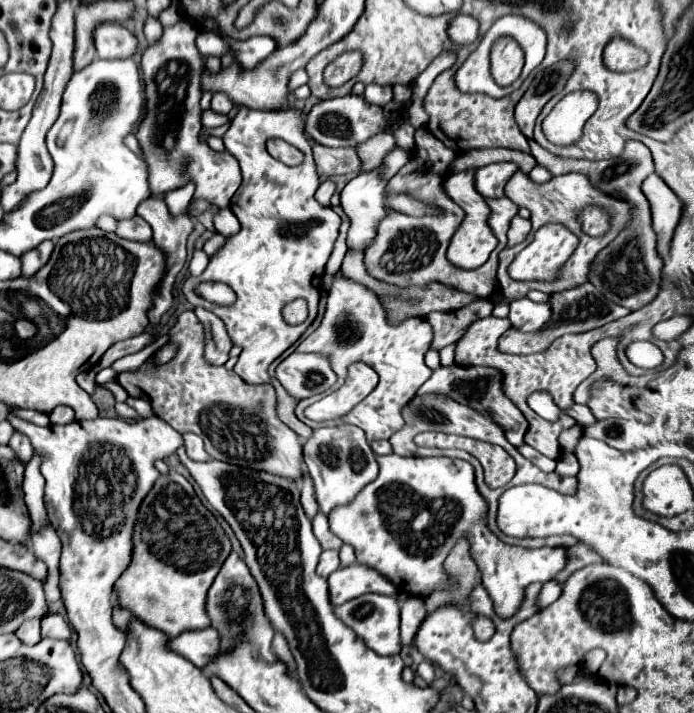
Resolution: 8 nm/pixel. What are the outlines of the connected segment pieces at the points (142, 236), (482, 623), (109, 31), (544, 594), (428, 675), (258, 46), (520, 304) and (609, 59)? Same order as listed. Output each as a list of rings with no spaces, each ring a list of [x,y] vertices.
[[[139,215],[131,217],[131,219],[123,219],[117,225],[115,231],[121,239],[129,239],[129,241],[149,241],[151,239],[151,227],[147,225],[145,219],[141,219]]]
[[[479,617],[473,623],[473,627],[475,627],[475,637],[477,639],[489,639],[489,635],[493,635],[493,629],[495,629],[495,625],[485,617]]]
[[[105,23],[95,29],[97,55],[103,59],[127,59],[139,49],[137,37],[119,23]]]
[[[547,581],[539,593],[539,607],[547,607],[547,605],[551,605],[551,601],[557,601],[561,589],[563,589],[563,585],[559,581]]]
[[[427,662],[419,664],[416,673],[425,679],[427,684],[432,687],[435,678],[435,667],[432,666],[432,664]]]
[[[251,37],[247,41],[235,41],[227,39],[225,41],[235,49],[235,59],[241,61],[247,69],[255,69],[261,61],[265,61],[277,47],[277,43],[271,37]]]
[[[517,299],[509,307],[511,307],[509,311],[511,325],[525,333],[541,329],[551,317],[549,303],[533,303],[531,299]]]
[[[613,37],[613,41],[609,41],[605,47],[603,61],[611,71],[635,71],[647,65],[647,51],[639,49],[637,45],[631,45],[631,41],[623,37]]]

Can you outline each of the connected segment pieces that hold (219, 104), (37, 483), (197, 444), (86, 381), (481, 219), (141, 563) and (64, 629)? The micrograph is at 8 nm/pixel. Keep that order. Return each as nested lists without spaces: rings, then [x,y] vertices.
[[[215,93],[215,95],[213,95],[213,101],[211,101],[211,109],[213,109],[215,113],[227,115],[227,113],[233,109],[233,101],[231,101],[225,93]]]
[[[35,453],[25,469],[25,481],[23,481],[23,493],[25,503],[29,507],[29,517],[33,521],[33,533],[39,531],[47,523],[47,513],[43,505],[43,475],[39,473],[39,465],[43,463],[43,455]]]
[[[185,433],[183,439],[185,439],[187,455],[191,459],[195,459],[195,461],[209,461],[209,455],[207,455],[207,451],[203,447],[203,439],[201,437],[197,437],[195,433]]]
[[[92,369],[87,372],[81,372],[76,376],[76,382],[89,395],[92,395],[97,386],[95,376],[96,373]]]
[[[465,169],[465,171],[459,171],[459,173],[453,173],[449,175],[449,179],[445,181],[445,191],[449,197],[455,199],[455,203],[459,207],[463,207],[463,211],[467,213],[465,215],[465,221],[461,223],[461,227],[457,229],[457,233],[453,235],[451,239],[451,245],[449,245],[449,251],[447,251],[447,259],[457,265],[457,267],[463,267],[463,269],[477,269],[481,267],[491,251],[497,247],[497,237],[493,235],[491,227],[487,225],[487,219],[489,219],[489,207],[485,203],[485,199],[477,193],[475,189],[475,171],[477,169]]]
[[[171,471],[169,475],[161,475],[139,509],[139,519],[133,531],[133,559],[115,583],[119,605],[127,607],[137,619],[143,619],[147,625],[167,633],[169,637],[177,637],[183,631],[207,629],[211,623],[205,611],[207,591],[229,553],[229,537],[217,523],[215,515],[199,501],[193,485],[175,471]]]
[[[45,615],[41,619],[41,637],[51,639],[69,639],[71,629],[61,615]]]

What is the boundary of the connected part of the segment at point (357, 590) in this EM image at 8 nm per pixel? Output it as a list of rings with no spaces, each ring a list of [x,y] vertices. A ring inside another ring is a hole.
[[[353,563],[347,567],[339,567],[335,573],[331,573],[329,593],[331,593],[331,603],[337,607],[343,601],[355,599],[365,593],[397,595],[397,589],[381,573],[375,573],[375,569]]]

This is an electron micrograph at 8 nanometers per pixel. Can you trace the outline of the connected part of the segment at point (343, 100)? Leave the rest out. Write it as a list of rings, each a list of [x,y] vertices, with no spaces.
[[[345,95],[327,101],[319,101],[307,115],[305,133],[319,145],[325,147],[357,147],[369,137],[381,133],[387,127],[383,109],[379,105],[367,103],[361,95]]]

